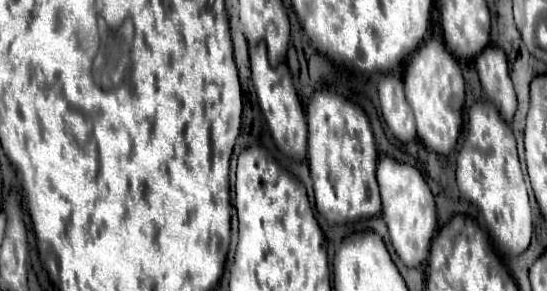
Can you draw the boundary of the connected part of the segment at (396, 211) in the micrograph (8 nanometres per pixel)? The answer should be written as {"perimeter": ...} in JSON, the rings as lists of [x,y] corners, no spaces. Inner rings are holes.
{"perimeter":[[[385,155],[377,163],[377,181],[381,187],[381,199],[383,199],[383,219],[389,227],[395,253],[407,267],[423,265],[427,261],[429,245],[437,229],[435,201],[425,177],[417,167],[395,161],[393,157]]]}

